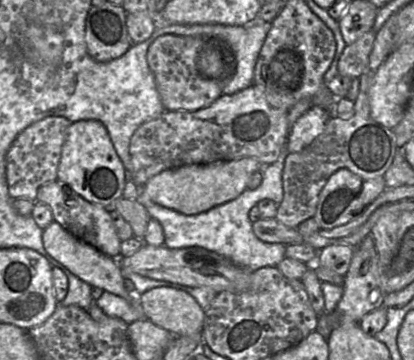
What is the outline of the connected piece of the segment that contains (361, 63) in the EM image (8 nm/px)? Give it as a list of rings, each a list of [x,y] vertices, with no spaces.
[[[372,28],[354,43],[347,45],[338,61],[338,73],[342,76],[359,78],[367,69],[377,32]]]

